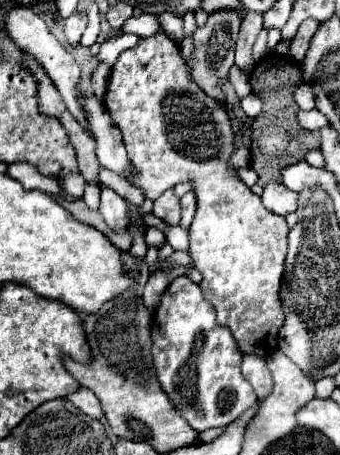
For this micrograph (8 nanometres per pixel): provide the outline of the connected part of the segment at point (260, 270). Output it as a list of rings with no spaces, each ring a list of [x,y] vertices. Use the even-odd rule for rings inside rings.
[[[165,33],[139,39],[135,47],[119,55],[107,85],[105,105],[123,133],[123,143],[133,171],[133,177],[127,179],[135,187],[139,187],[147,199],[155,201],[161,193],[181,181],[195,183],[199,207],[189,227],[189,253],[193,257],[195,269],[199,269],[203,275],[203,297],[215,307],[219,325],[231,329],[243,355],[255,353],[257,347],[269,345],[271,341],[275,349],[279,329],[285,323],[279,291],[283,281],[283,263],[287,257],[289,227],[283,217],[267,211],[261,199],[251,193],[245,183],[241,183],[241,179],[237,177],[237,169],[227,167],[231,153],[235,151],[235,139],[225,109],[219,107],[189,79],[189,69],[183,63],[177,43],[171,41]]]

